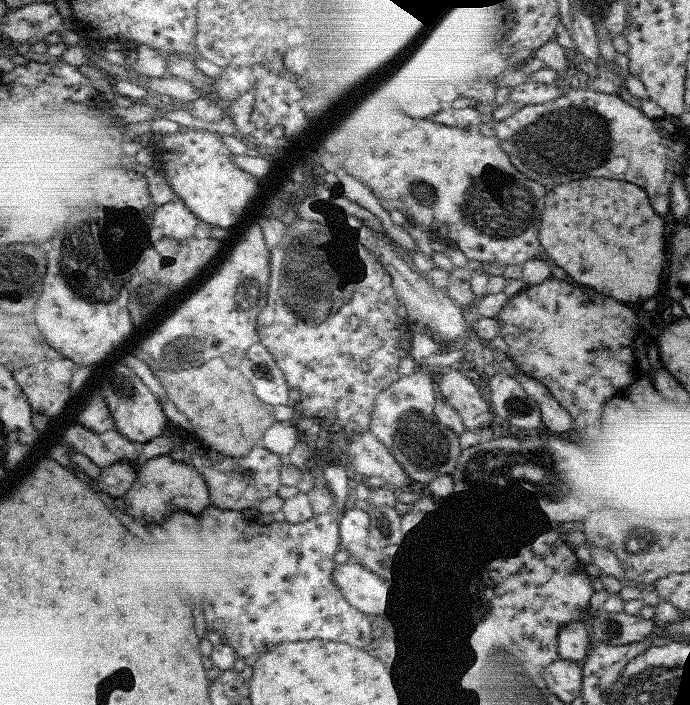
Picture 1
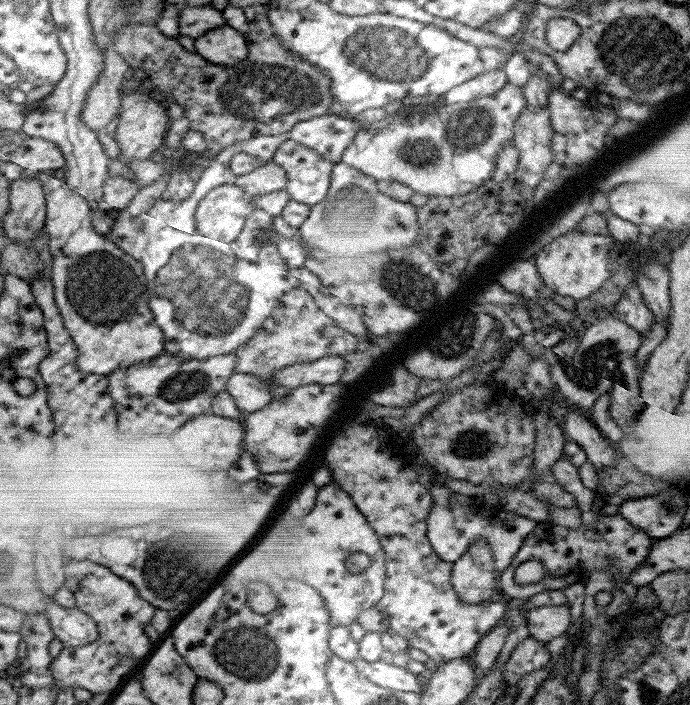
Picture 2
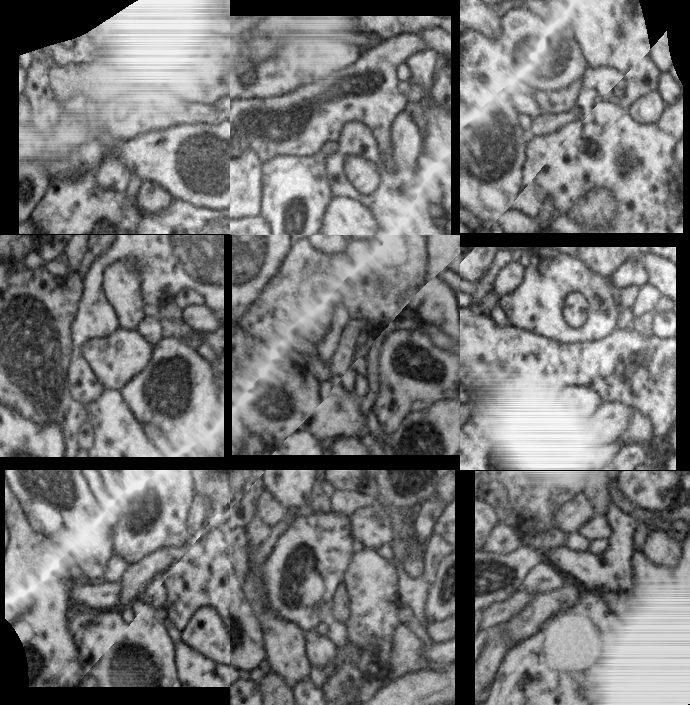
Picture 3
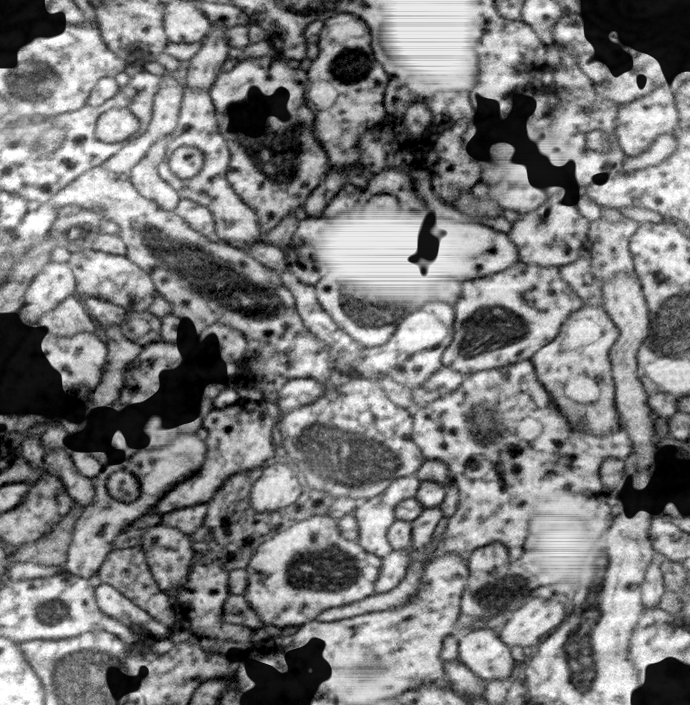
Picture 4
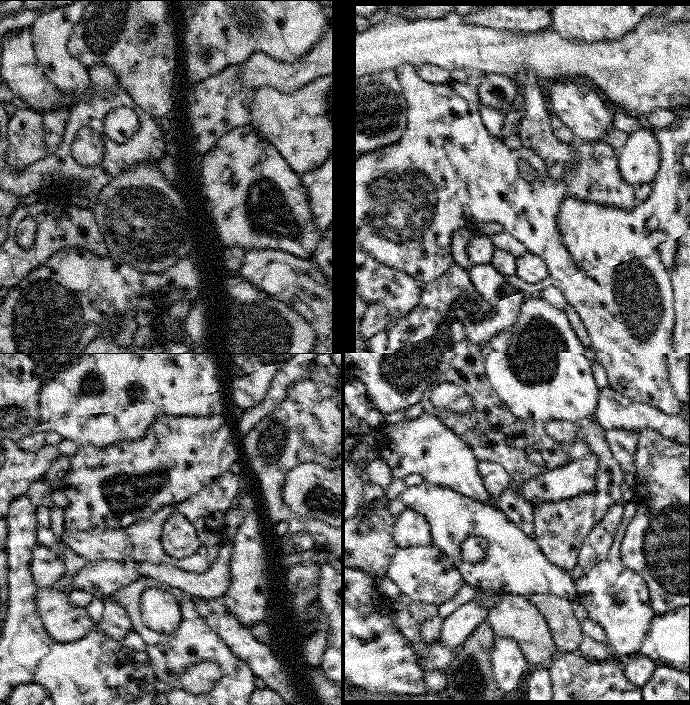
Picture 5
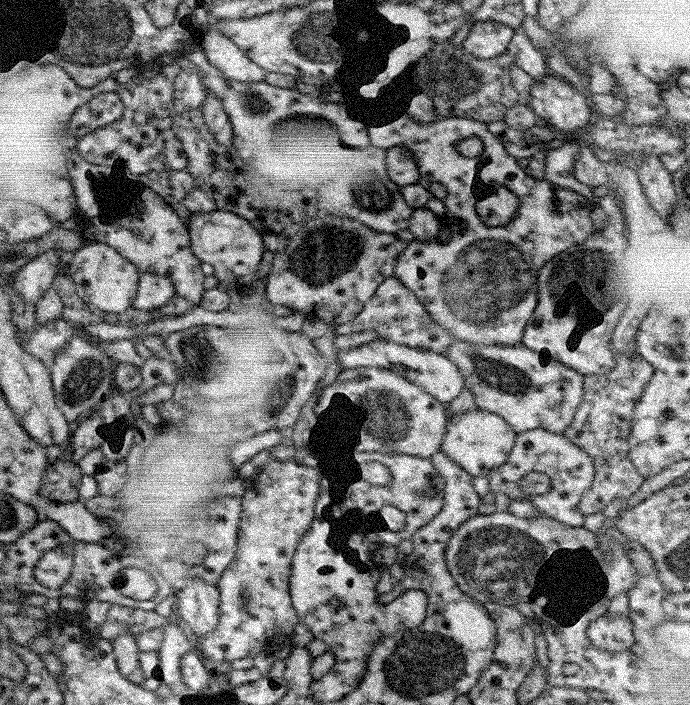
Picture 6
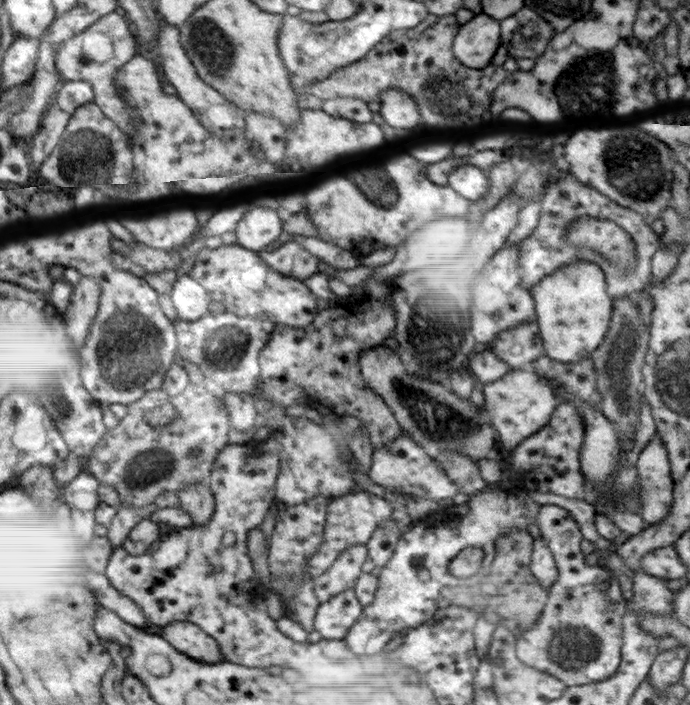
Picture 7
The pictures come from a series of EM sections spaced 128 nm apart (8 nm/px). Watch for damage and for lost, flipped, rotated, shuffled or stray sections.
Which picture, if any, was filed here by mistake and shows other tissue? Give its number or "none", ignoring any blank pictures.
1

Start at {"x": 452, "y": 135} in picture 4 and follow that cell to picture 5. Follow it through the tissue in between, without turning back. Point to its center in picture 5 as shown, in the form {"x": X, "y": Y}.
{"x": 48, "y": 318}

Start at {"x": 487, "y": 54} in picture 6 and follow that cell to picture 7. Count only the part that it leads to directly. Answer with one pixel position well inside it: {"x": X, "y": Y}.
{"x": 476, "y": 44}

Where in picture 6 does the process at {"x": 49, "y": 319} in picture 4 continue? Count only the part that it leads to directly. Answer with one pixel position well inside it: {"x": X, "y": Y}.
{"x": 82, "y": 375}

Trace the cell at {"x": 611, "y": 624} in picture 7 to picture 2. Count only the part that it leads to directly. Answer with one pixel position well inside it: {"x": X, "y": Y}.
{"x": 120, "y": 660}

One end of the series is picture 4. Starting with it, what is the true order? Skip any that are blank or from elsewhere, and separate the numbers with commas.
4, 5, 6, 2, 3, 7

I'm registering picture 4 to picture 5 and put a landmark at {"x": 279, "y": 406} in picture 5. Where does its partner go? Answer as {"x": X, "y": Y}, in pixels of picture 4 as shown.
{"x": 306, "y": 322}

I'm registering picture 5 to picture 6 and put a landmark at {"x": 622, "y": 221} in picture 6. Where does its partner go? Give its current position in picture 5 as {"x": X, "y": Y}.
{"x": 429, "y": 60}

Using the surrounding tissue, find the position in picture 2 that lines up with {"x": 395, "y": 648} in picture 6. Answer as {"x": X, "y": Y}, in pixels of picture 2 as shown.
{"x": 274, "y": 636}

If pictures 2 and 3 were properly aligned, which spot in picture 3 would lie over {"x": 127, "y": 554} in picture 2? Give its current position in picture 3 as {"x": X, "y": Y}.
{"x": 439, "y": 118}

